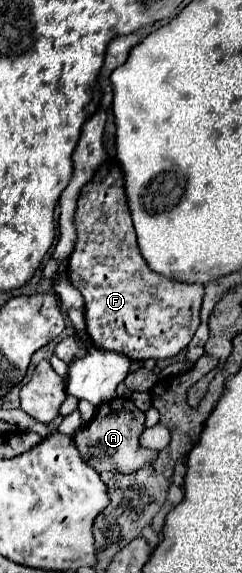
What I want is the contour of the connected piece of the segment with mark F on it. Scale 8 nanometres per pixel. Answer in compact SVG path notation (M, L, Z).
M108 159L100 167L100 171L96 171L92 181L88 181L80 191L74 223L78 239L68 261L68 279L84 297L84 317L94 347L124 353L134 361L166 359L180 353L190 343L196 327L200 325L200 303L204 287L168 281L158 273L152 273L152 269L148 269L136 245L136 233L124 195L122 169L114 159Z

